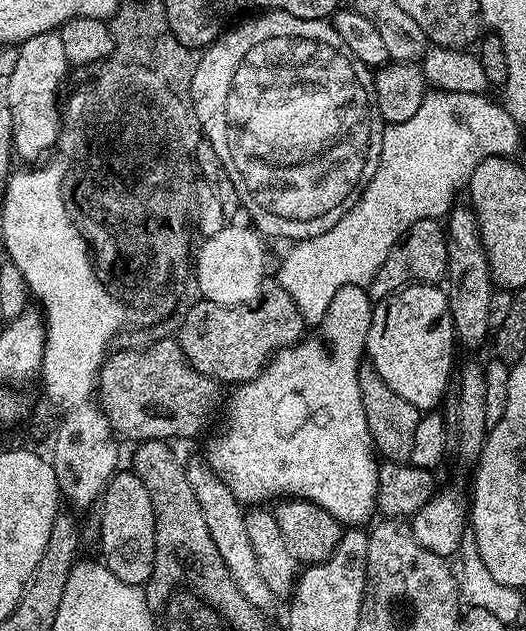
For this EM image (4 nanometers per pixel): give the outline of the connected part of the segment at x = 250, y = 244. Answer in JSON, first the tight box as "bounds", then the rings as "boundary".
{"bounds":[194,225,266,307],"boundary":[[[225,225],[222,230],[213,235],[207,236],[203,240],[204,244],[199,244],[194,255],[194,266],[196,268],[196,280],[200,286],[201,296],[207,302],[217,303],[223,307],[238,307],[247,304],[256,298],[260,293],[260,288],[266,278],[264,272],[264,243],[265,240],[251,226],[232,227],[236,225]]]}

